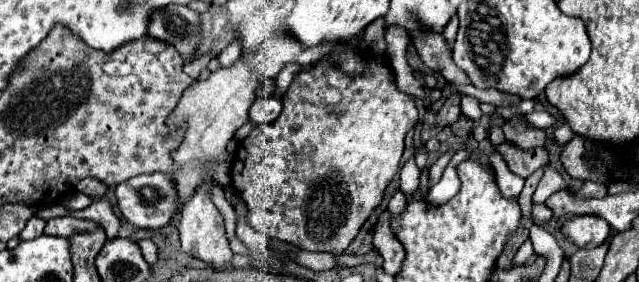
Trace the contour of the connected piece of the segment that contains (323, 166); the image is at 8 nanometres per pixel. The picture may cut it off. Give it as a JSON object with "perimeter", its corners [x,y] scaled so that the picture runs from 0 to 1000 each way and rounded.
{"perimeter":[[[573,202],[573,223],[576,252],[563,273],[545,273],[516,223],[501,223],[485,252],[466,259],[441,344],[444,387],[438,415],[423,443],[401,443],[394,472],[376,500],[363,578],[360,656],[363,684],[388,727],[382,766],[391,805],[479,890],[532,904],[598,720],[604,663],[626,599],[632,479],[648,457],[654,394],[648,344],[623,323],[623,309],[610,294],[601,202]]]}

